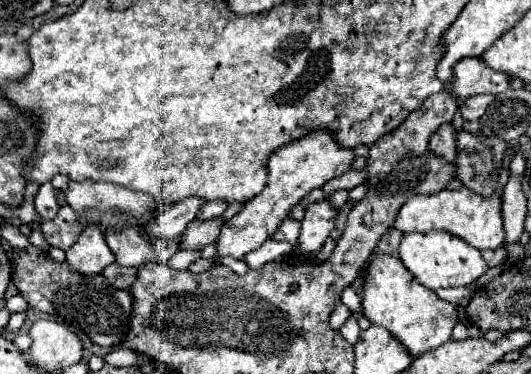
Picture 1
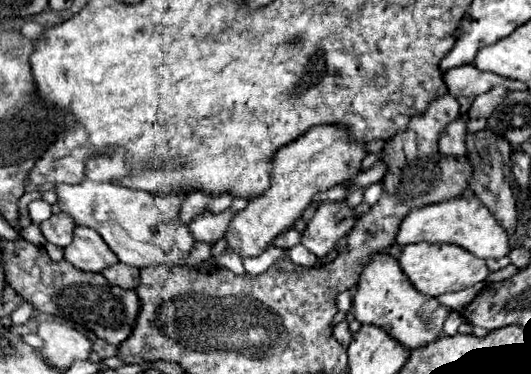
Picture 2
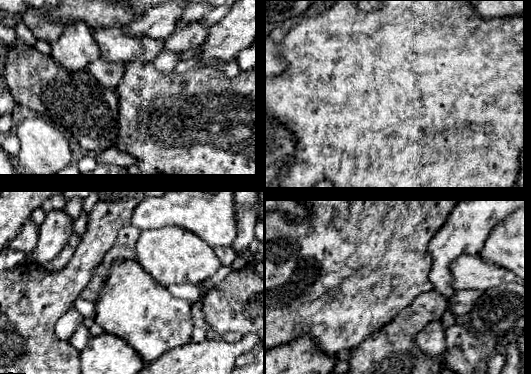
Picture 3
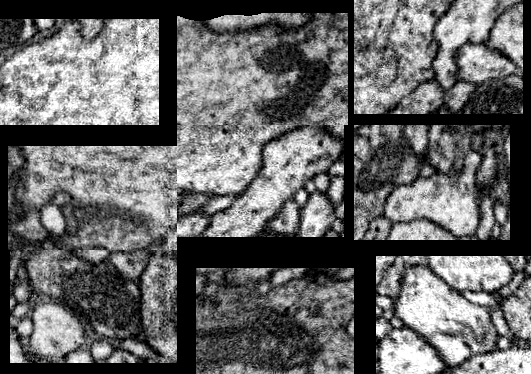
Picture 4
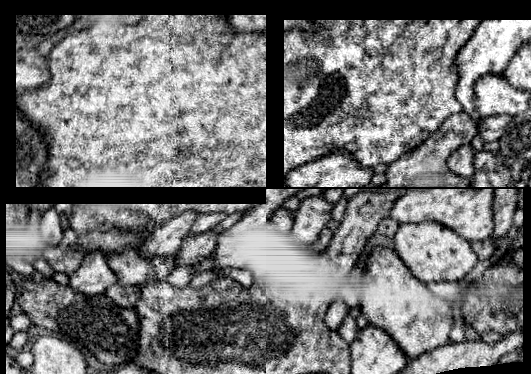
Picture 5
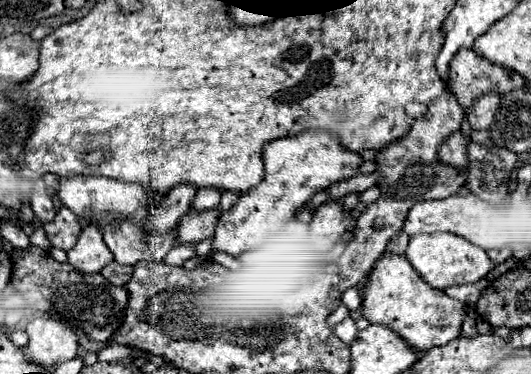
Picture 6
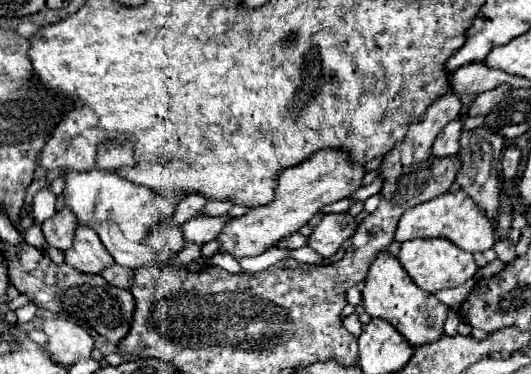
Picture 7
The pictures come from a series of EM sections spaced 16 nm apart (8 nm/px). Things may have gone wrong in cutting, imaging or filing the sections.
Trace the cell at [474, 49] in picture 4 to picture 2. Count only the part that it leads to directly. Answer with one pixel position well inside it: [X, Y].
[465, 84]

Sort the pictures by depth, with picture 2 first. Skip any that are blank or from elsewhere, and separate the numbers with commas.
2, 7, 6, 1, 5, 3, 4

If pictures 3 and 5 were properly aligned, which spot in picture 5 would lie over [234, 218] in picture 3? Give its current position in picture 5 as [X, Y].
[494, 210]

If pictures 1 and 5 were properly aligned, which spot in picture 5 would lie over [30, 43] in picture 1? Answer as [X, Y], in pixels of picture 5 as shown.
[52, 57]

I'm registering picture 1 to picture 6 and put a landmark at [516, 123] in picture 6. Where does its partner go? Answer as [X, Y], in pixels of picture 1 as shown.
[508, 114]

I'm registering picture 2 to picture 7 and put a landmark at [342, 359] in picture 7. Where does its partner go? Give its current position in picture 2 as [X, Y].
[332, 372]

